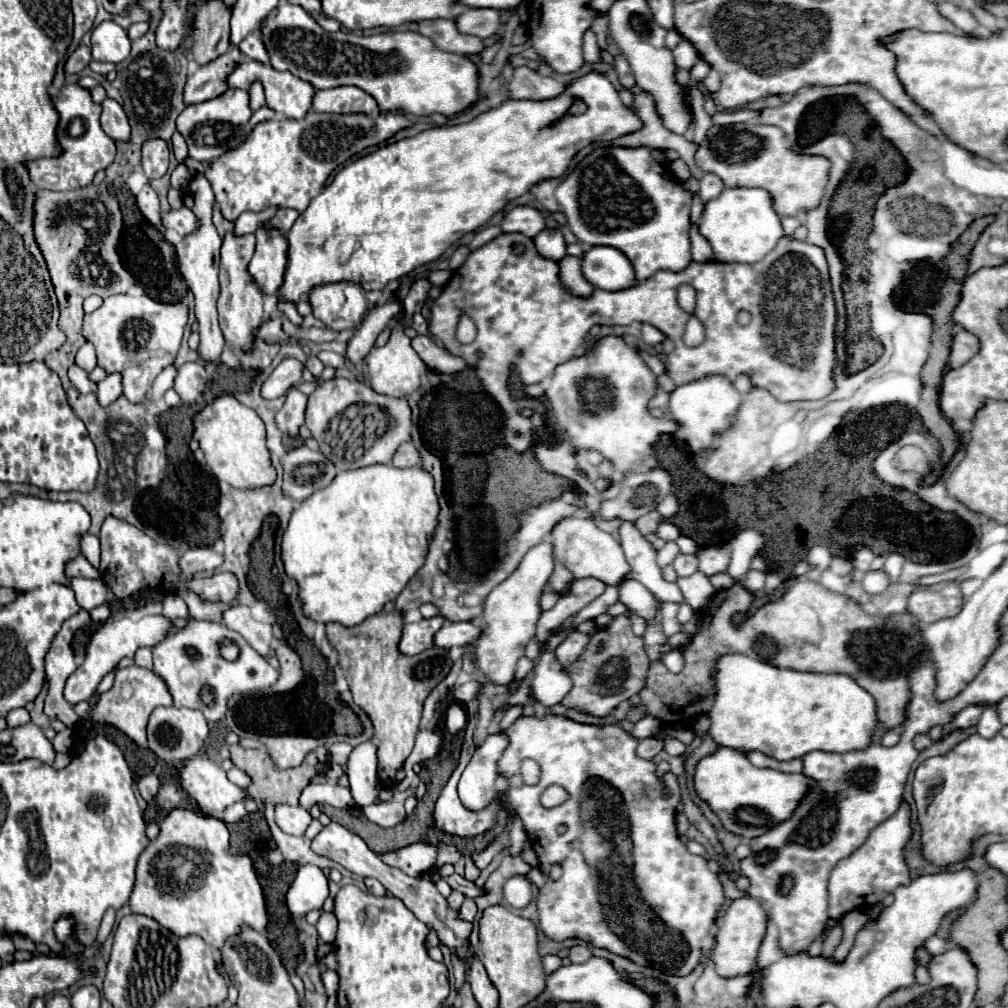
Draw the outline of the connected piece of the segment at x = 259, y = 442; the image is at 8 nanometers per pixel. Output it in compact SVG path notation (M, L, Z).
M222 393L202 411L192 415L192 439L200 443L204 451L208 471L226 481L236 489L252 489L270 485L276 479L276 471L270 463L270 453L266 449L266 431L262 419L246 405L242 405L234 395Z

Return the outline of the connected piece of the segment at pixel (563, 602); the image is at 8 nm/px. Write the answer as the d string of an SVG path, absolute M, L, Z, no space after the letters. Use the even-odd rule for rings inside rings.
M574 579L572 589L566 597L560 597L558 603L550 609L544 611L538 619L536 627L536 639L544 643L550 635L552 629L558 629L570 615L576 615L582 607L586 607L590 601L600 597L606 591L606 583L600 583L600 579Z

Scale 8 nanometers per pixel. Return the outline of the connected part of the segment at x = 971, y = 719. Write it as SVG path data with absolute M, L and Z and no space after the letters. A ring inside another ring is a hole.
M970 705L970 707L966 707L964 711L960 711L954 717L954 721L950 725L944 727L944 733L950 733L950 731L960 729L960 727L972 727L972 725L976 725L978 719L980 719L980 715L982 715L982 711L984 711L982 705Z

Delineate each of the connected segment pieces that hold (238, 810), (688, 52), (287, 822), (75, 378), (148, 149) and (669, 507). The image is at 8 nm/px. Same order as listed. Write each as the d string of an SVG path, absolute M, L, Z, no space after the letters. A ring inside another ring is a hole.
M240 801L240 803L236 803L236 805L230 805L230 807L222 813L222 821L224 821L224 823L236 823L236 821L240 821L244 815L246 815L246 809L244 809L244 803Z
M682 39L682 41L672 49L672 55L674 55L674 63L676 63L678 69L692 69L692 65L698 61L696 49L694 49L692 43L688 43L686 39Z
M278 805L274 811L274 821L288 835L304 835L312 817L306 809L290 807L290 805Z
M76 365L70 367L68 377L70 377L72 387L76 387L80 393L94 393L94 391L96 391L96 383L92 383L92 381L88 379L88 373L82 371L82 369L76 367Z
M152 139L146 141L144 149L142 149L142 171L144 175L152 181L162 177L168 171L168 145L162 139Z
M668 495L666 499L662 499L662 501L658 503L656 511L658 511L664 519L672 517L672 515L678 511L678 501L676 501L676 497L674 497L674 495Z

